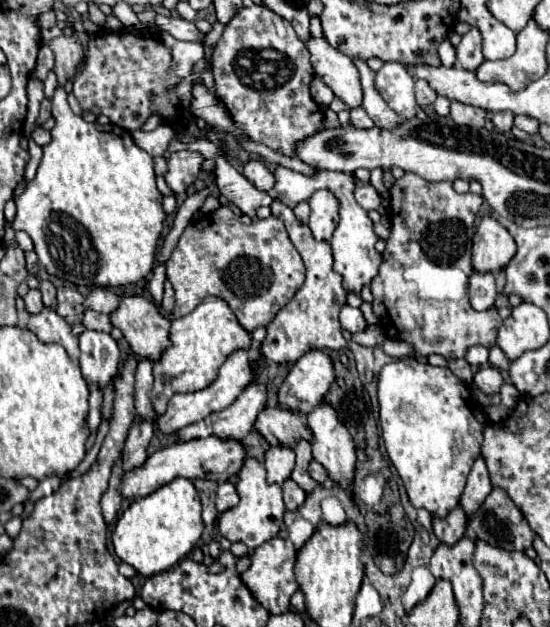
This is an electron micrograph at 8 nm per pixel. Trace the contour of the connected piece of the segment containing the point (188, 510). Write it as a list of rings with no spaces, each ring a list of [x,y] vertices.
[[[176,477],[172,483],[160,487],[158,491],[136,499],[118,519],[112,543],[116,555],[132,565],[140,575],[150,577],[162,571],[168,571],[184,555],[188,555],[194,545],[200,541],[204,531],[202,523],[202,505],[198,491],[190,479]]]

